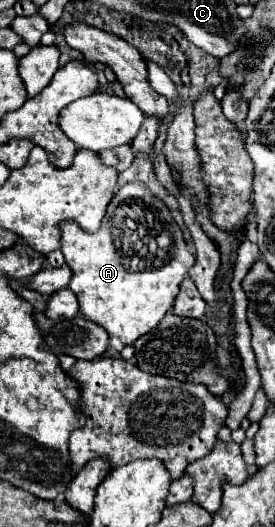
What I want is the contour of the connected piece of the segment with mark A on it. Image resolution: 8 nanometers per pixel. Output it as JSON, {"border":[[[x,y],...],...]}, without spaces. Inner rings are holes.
{"border":[[[139,182],[123,186],[113,198],[113,234],[105,226],[97,230],[97,234],[85,234],[81,228],[73,226],[73,222],[61,222],[59,230],[61,252],[73,272],[69,290],[73,290],[79,300],[79,314],[103,326],[109,336],[121,338],[123,344],[135,344],[139,336],[157,328],[161,318],[171,312],[179,294],[179,284],[187,276],[187,270],[195,264],[195,256],[189,252],[189,246],[183,240],[181,228],[171,222],[169,210]]]}

